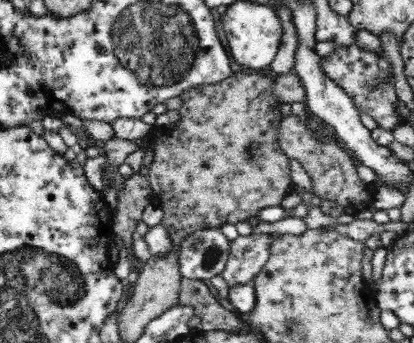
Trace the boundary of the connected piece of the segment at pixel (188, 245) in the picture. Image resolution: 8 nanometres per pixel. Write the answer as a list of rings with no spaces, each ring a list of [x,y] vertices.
[[[217,228],[191,233],[179,247],[181,274],[208,283],[221,275],[231,257],[231,241]]]

